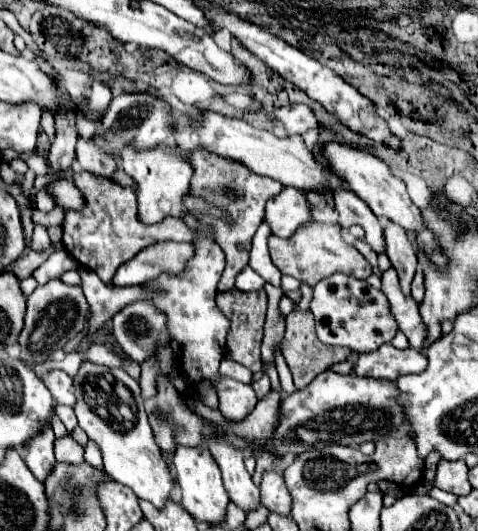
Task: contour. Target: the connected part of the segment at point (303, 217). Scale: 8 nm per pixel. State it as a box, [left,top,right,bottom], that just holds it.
[264,188,312,238]

